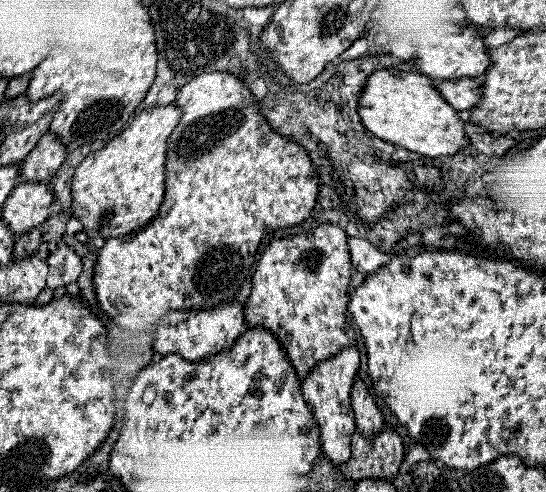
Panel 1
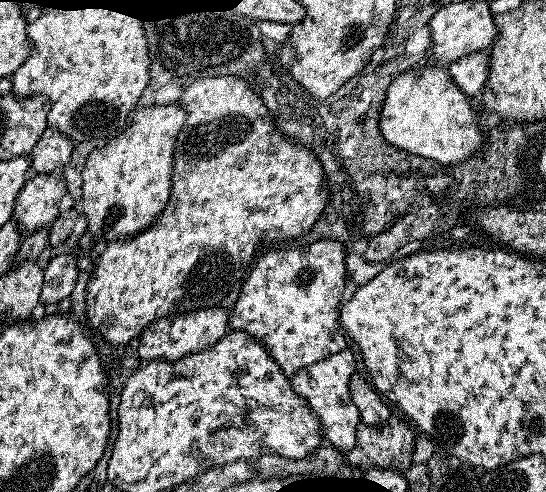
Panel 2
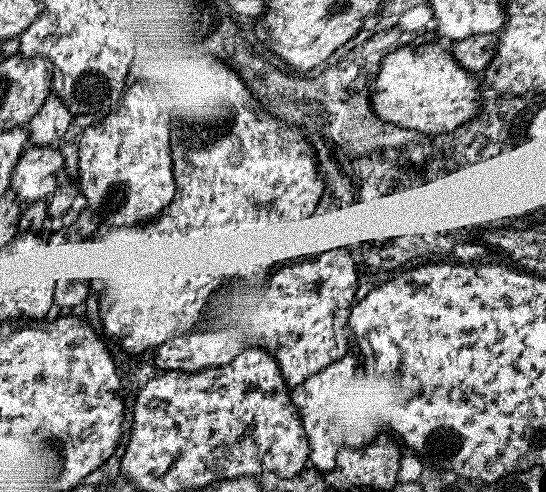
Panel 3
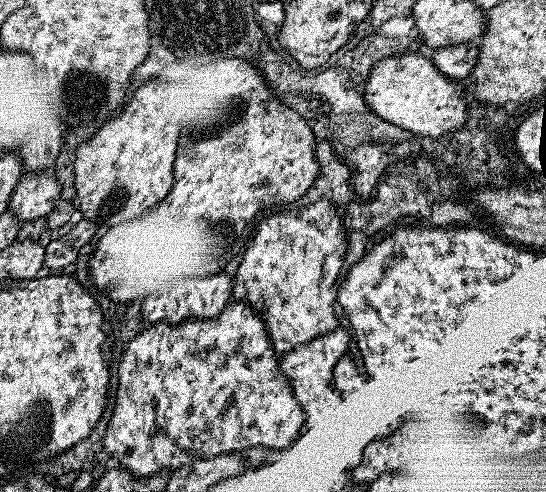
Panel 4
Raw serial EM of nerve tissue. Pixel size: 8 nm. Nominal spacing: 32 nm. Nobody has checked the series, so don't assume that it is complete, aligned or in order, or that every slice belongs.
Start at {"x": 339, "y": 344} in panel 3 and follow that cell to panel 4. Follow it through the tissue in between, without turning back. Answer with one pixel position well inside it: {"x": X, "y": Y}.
{"x": 289, "y": 274}

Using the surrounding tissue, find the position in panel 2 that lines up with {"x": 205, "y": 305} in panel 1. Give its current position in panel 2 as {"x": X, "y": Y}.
{"x": 188, "y": 312}

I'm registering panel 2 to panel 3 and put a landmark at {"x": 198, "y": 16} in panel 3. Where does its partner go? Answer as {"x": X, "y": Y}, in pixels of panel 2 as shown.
{"x": 231, "y": 37}

